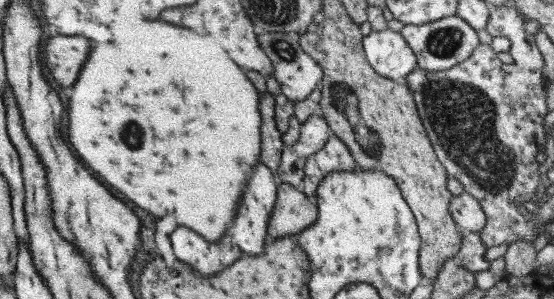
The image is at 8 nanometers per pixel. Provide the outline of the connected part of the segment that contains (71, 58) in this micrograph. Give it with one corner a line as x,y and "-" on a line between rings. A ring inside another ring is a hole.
51,37
45,43
43,59
55,83
61,87
71,87
87,59
91,43
85,37

